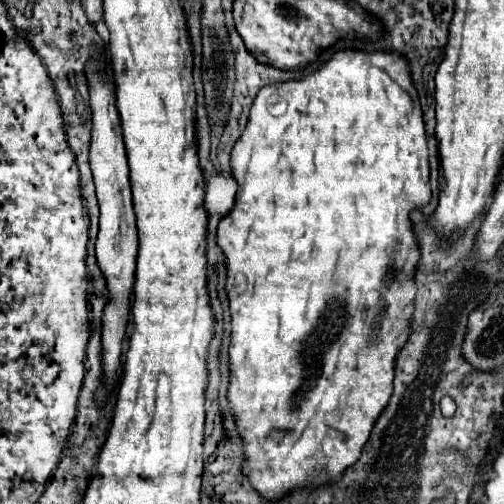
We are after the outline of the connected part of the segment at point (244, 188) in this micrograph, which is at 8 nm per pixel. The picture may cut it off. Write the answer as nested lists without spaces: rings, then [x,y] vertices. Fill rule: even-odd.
[[[340,49],[336,51],[326,63],[322,63],[316,71],[308,73],[306,77],[298,79],[298,81],[284,81],[284,83],[274,83],[274,85],[266,85],[258,91],[250,115],[248,115],[248,123],[246,123],[246,131],[242,133],[242,137],[236,141],[234,149],[232,149],[232,173],[238,181],[238,191],[236,191],[236,201],[232,211],[228,211],[228,215],[224,215],[220,219],[218,225],[218,245],[222,247],[224,255],[226,255],[226,265],[228,265],[228,281],[226,281],[226,289],[228,289],[228,299],[230,299],[230,313],[232,313],[232,341],[230,341],[230,387],[228,387],[228,399],[232,405],[232,413],[236,417],[240,435],[244,439],[244,473],[248,475],[250,483],[254,489],[258,489],[266,499],[278,499],[282,495],[286,495],[290,489],[306,485],[306,483],[324,483],[324,481],[332,481],[338,479],[340,473],[354,465],[354,459],[360,457],[362,445],[368,441],[370,429],[374,425],[374,421],[378,419],[378,415],[382,413],[382,409],[386,407],[390,395],[392,395],[392,379],[394,379],[394,357],[398,353],[398,349],[406,343],[408,335],[410,335],[410,319],[412,319],[412,303],[414,303],[414,295],[416,295],[416,287],[412,281],[414,275],[414,267],[418,263],[418,245],[414,239],[414,233],[410,229],[410,219],[408,213],[414,207],[420,207],[424,203],[430,201],[430,167],[428,167],[428,145],[426,145],[426,129],[424,129],[424,119],[422,119],[422,105],[418,99],[418,91],[414,91],[414,81],[410,79],[410,67],[406,67],[406,59],[402,59],[402,55],[398,55],[398,51],[364,51],[364,49]],[[394,267],[396,269],[396,283],[392,283],[390,287],[384,287],[384,279],[388,269]],[[382,313],[382,327],[376,327],[374,323],[378,321],[378,315]]]

